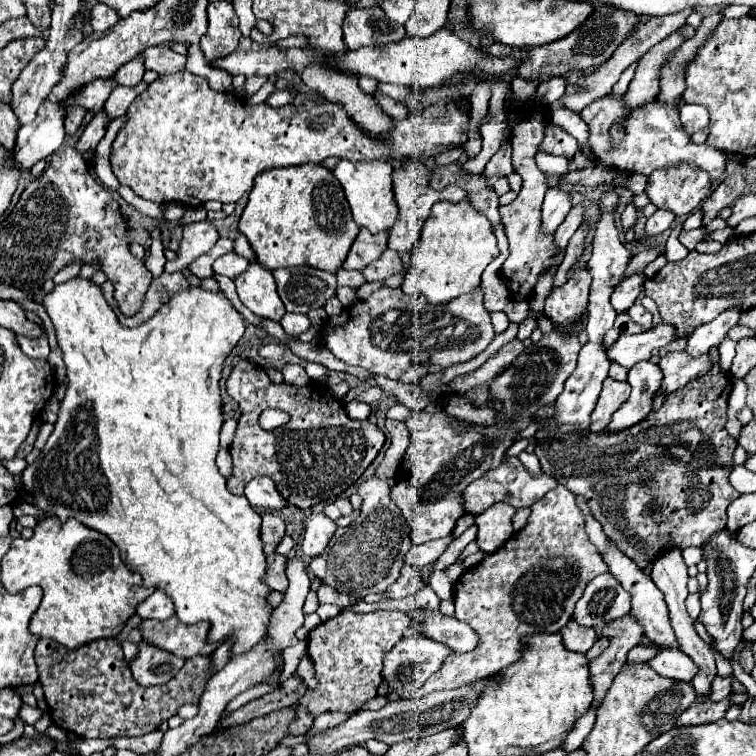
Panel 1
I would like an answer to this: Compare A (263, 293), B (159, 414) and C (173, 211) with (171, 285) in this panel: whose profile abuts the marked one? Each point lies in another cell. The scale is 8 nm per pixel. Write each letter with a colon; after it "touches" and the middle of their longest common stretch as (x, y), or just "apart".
A: apart
B: touches (151, 316)
C: apart

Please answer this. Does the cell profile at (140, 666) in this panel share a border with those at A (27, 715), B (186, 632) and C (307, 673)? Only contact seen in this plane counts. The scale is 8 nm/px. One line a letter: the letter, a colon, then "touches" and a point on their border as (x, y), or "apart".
A: apart
B: touches (164, 650)
C: apart

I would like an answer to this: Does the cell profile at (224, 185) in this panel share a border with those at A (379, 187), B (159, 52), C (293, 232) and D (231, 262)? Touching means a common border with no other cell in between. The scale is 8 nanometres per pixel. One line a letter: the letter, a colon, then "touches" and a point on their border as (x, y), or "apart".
A: touches (364, 160)
B: touches (172, 74)
C: touches (281, 166)
D: apart

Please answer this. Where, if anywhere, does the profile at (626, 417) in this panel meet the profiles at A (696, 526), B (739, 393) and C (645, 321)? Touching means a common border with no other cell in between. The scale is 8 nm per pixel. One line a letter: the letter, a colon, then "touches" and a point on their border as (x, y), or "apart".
A: touches (629, 426)
B: apart
C: apart

